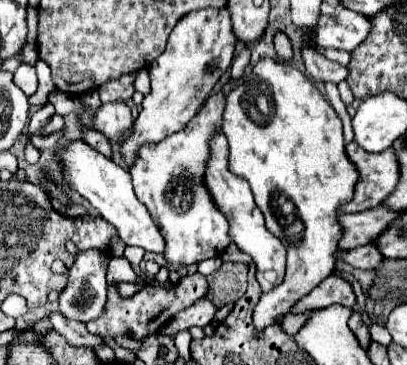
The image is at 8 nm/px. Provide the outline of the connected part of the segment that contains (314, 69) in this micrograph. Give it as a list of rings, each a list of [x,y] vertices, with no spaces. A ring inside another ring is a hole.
[[[304,47],[302,57],[304,57],[306,71],[312,75],[312,79],[316,79],[316,81],[322,83],[322,85],[326,85],[326,83],[338,85],[338,83],[344,81],[346,75],[348,75],[348,69],[346,69],[346,67],[342,67],[342,65],[338,65],[338,63],[334,63],[334,61],[328,61],[328,59],[324,57],[324,53],[318,53],[318,51],[312,49],[312,47],[310,47],[310,49]]]

